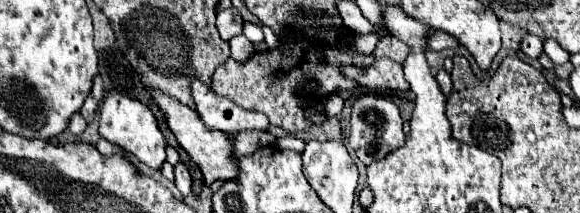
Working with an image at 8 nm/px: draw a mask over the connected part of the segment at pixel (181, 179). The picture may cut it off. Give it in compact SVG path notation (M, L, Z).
M177 163L175 165L175 185L177 189L181 191L181 195L189 195L191 193L191 175L189 175L189 169L183 165L183 163Z

